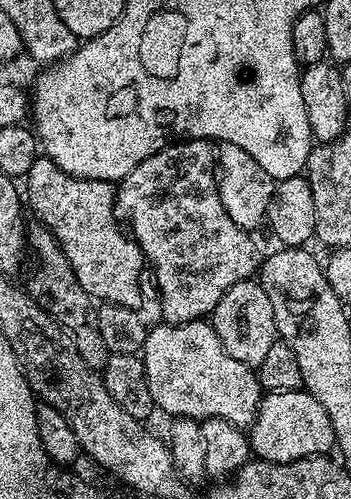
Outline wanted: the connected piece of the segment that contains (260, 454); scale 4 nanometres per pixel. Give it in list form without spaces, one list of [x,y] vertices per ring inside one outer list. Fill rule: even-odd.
[[[306,390],[293,392],[277,392],[276,394],[264,393],[259,401],[259,411],[254,424],[249,427],[249,450],[256,459],[265,462],[292,462],[302,458],[312,458],[315,454],[326,455],[327,449],[335,446],[335,433],[333,424],[329,424],[329,412],[319,403],[313,395]]]

